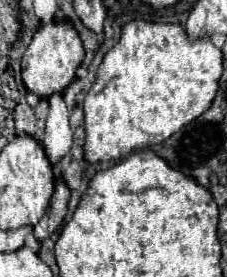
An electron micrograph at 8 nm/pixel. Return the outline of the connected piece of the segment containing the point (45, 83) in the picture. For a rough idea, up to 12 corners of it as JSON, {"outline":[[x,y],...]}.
{"outline":[[44,23],[22,79],[38,97],[62,93],[84,47],[70,23]]}

